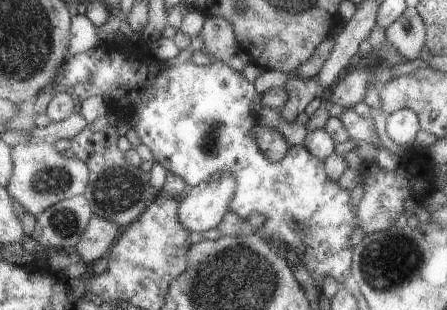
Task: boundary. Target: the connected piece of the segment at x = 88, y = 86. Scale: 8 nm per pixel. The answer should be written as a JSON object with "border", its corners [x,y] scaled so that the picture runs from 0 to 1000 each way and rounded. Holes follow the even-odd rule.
{"border":[[[320,113],[289,123],[273,139],[239,135],[204,168],[168,174],[163,187],[154,187],[141,206],[132,252],[119,265],[119,290],[123,303],[154,297],[177,326],[195,323],[204,306],[230,310],[277,371],[306,381],[300,419],[340,487],[345,519],[360,523],[376,555],[400,565],[416,590],[418,610],[463,587],[481,568],[494,568],[512,548],[530,581],[530,613],[512,658],[512,681],[521,677],[539,703],[548,703],[548,748],[570,748],[584,765],[595,755],[602,758],[597,768],[611,768],[615,781],[642,794],[626,806],[624,819],[642,826],[642,813],[658,813],[696,881],[714,932],[723,929],[723,910],[736,890],[761,923],[770,923],[772,903],[787,890],[792,797],[785,755],[803,723],[803,668],[785,652],[785,613],[767,606],[754,581],[736,568],[727,516],[700,503],[680,458],[647,477],[642,503],[629,523],[615,523],[593,503],[593,490],[579,477],[575,445],[566,439],[566,413],[577,400],[575,365],[566,368],[562,355],[562,335],[579,313],[570,271],[548,258],[544,239],[532,229],[521,229],[506,200],[481,197],[447,213],[423,197],[407,197],[387,213],[369,206],[347,187],[338,139],[324,129]],[[570,684],[586,690],[595,706],[579,742],[566,742],[557,729],[557,703]]]}

